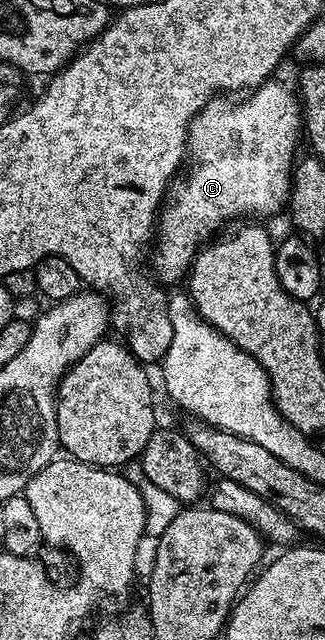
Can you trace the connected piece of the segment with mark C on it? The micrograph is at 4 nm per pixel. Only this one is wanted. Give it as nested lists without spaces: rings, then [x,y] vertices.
[[[274,83],[261,84],[245,98],[235,99],[235,104],[230,98],[209,100],[194,116],[186,177],[184,172],[169,189],[158,214],[152,268],[159,281],[185,281],[199,248],[231,222],[270,216],[287,207],[294,165],[300,156],[298,139],[304,136],[304,117],[299,97]]]

